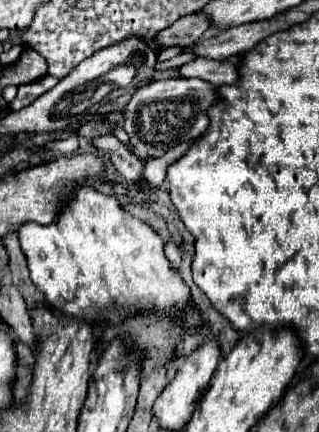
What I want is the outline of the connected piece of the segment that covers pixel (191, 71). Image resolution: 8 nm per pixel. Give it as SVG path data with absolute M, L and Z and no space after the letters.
M240 55L222 59L222 61L198 57L198 59L192 59L186 65L182 65L178 71L182 77L198 77L198 79L214 83L218 87L218 85L230 85L230 83L238 81L238 63L240 63Z

